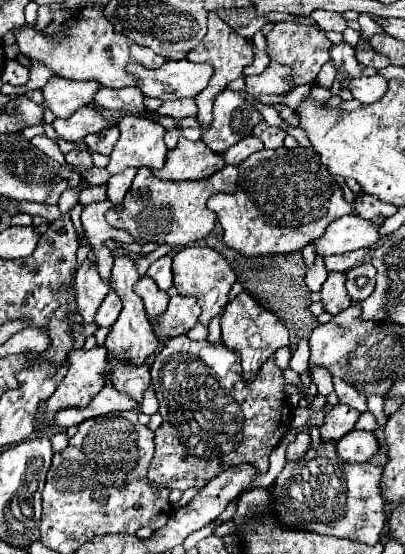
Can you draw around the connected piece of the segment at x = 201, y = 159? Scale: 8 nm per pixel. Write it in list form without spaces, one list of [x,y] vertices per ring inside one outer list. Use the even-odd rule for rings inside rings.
[[[180,137],[176,149],[168,153],[166,165],[162,169],[152,169],[152,173],[164,181],[204,179],[220,171],[224,165],[224,157],[220,153],[212,153],[202,141]]]

